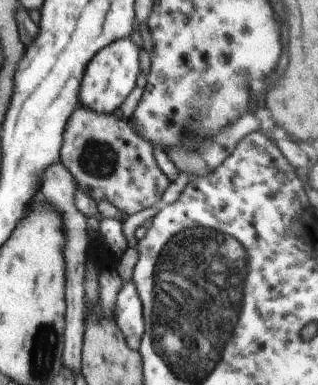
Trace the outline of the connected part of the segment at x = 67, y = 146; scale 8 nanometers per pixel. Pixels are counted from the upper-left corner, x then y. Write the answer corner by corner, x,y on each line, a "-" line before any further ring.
78,104
64,130
60,159
74,176
80,191
96,202
108,201
130,216
159,205
172,182
156,164
152,151
152,146
134,133
121,114
96,113

